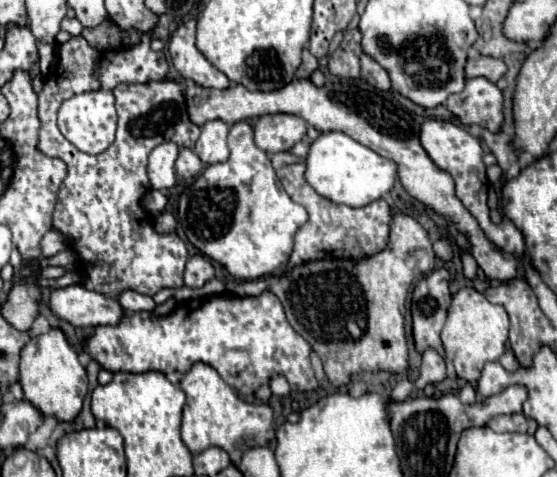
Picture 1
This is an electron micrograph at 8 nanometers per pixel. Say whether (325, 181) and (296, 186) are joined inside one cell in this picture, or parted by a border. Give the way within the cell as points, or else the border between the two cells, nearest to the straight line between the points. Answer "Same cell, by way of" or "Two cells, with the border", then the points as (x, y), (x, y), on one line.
Two cells, with the border (305, 157), (306, 180), (320, 196), (324, 196), (324, 198), (336, 204), (350, 206), (350, 208), (363, 208), (376, 200), (385, 198)

